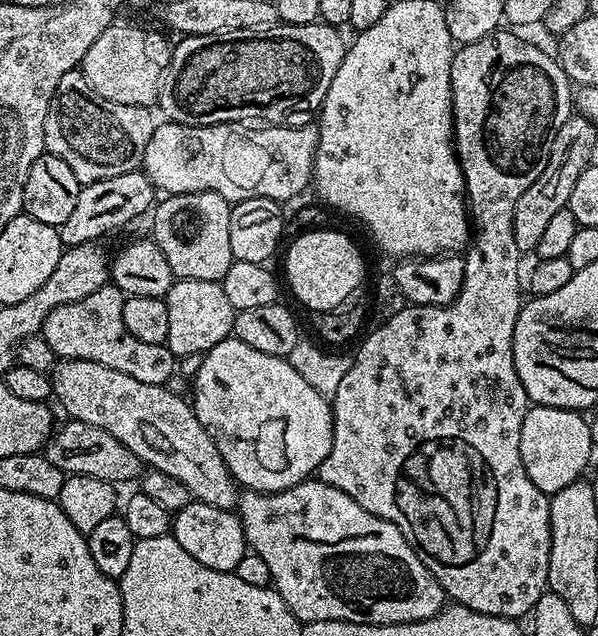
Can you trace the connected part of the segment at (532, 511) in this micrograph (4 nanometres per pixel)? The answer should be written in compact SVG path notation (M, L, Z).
M501 27L483 39L459 46L452 54L450 83L452 84L454 144L456 156L459 157L464 172L464 190L470 204L470 217L474 222L474 236L464 257L466 275L462 279L462 291L458 291L458 295L449 305L405 304L404 309L398 311L398 315L380 321L377 329L361 343L360 350L352 357L352 366L343 376L336 393L330 397L332 446L330 455L326 455L326 459L320 464L318 477L330 487L338 487L338 491L346 491L346 495L350 495L354 503L366 507L366 511L394 523L394 527L402 531L406 543L410 543L414 555L422 559L430 575L434 575L434 579L455 604L470 607L470 611L478 611L482 615L521 619L520 617L527 618L531 614L538 599L541 599L548 589L550 497L549 494L538 491L534 483L530 483L530 475L526 475L526 467L522 467L520 432L522 423L528 416L530 402L514 363L514 323L518 323L522 304L522 296L520 297L522 254L518 243L514 243L514 207L518 207L518 199L522 199L522 195L534 184L538 175L546 171L546 159L550 159L554 139L558 131L562 131L562 123L566 123L566 119L574 113L574 85L553 54L551 57L550 54L543 53L538 46L523 41L516 33L519 32Z

